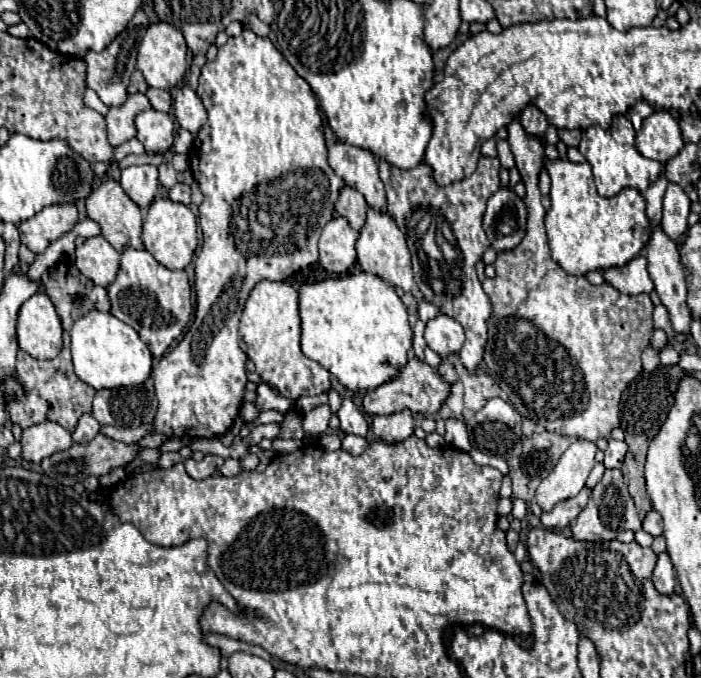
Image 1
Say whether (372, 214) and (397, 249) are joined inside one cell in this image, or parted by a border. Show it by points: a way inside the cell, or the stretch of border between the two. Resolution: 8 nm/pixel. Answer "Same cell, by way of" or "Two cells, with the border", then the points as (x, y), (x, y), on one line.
Same cell, by way of (384, 232)

